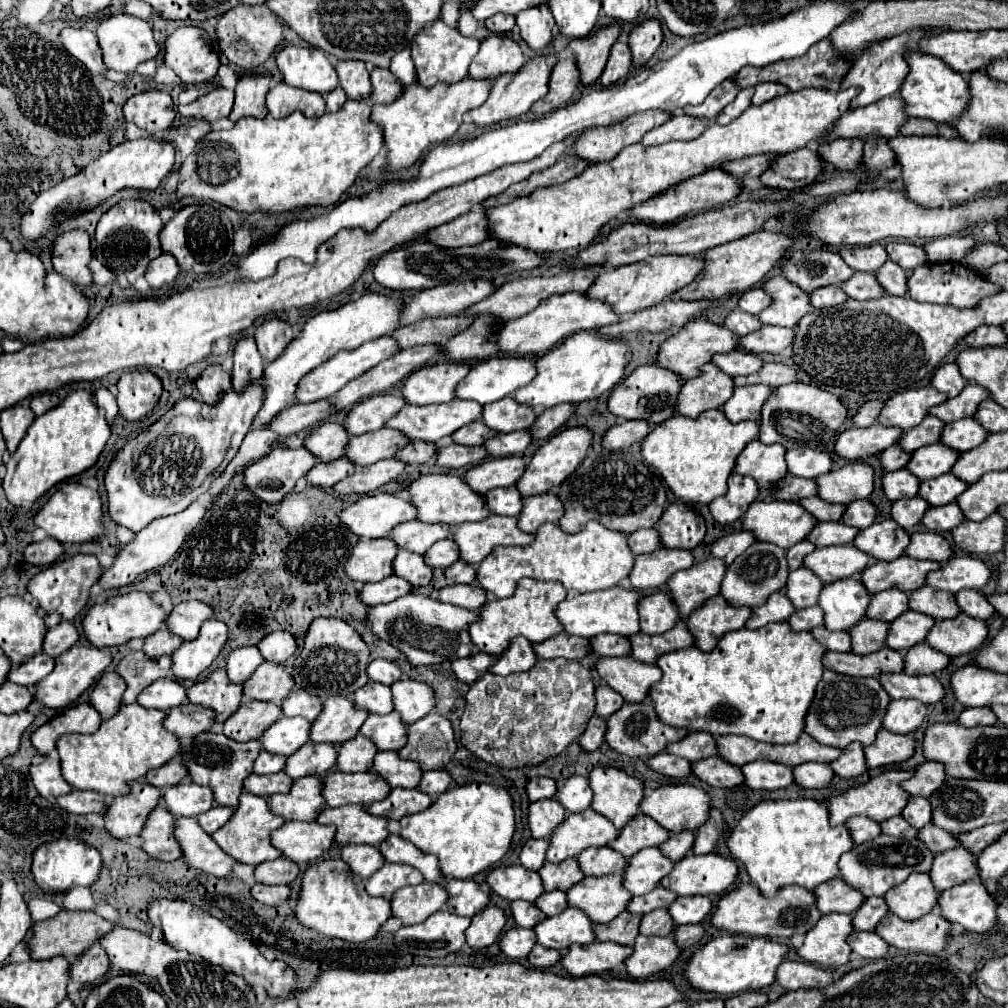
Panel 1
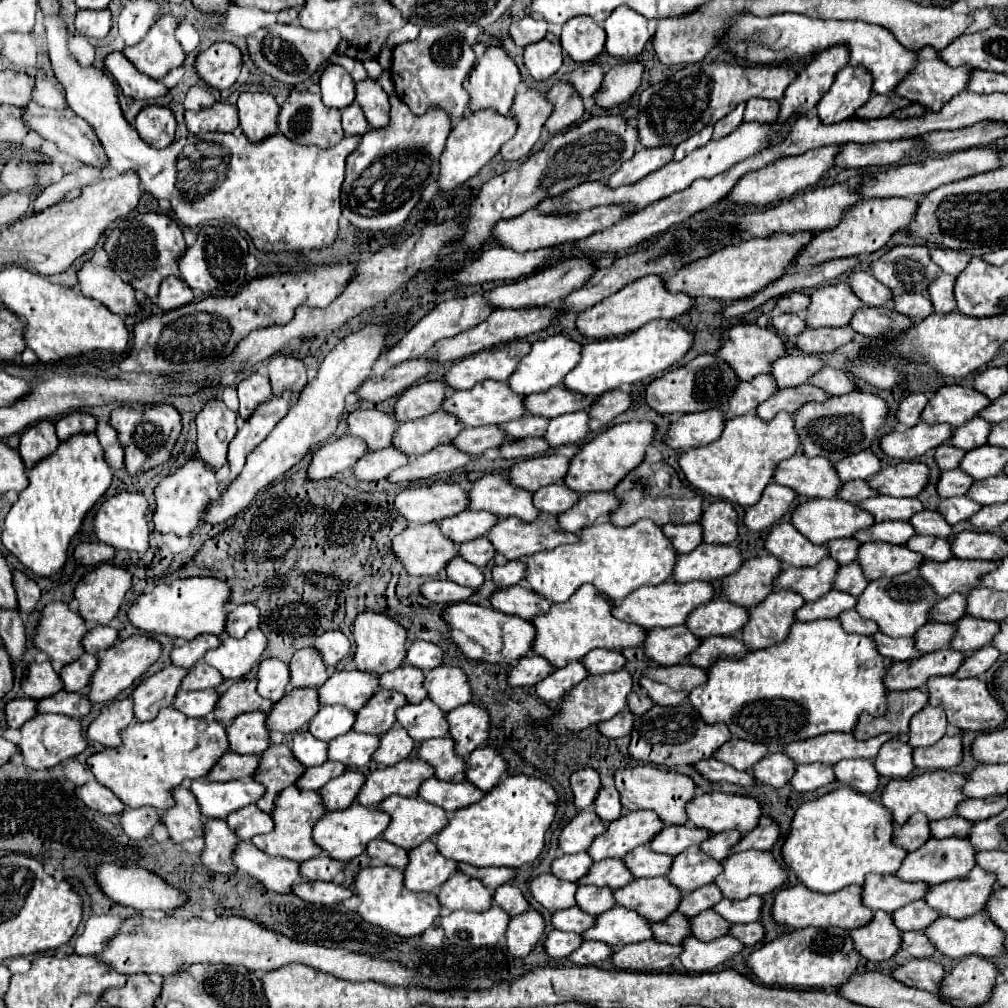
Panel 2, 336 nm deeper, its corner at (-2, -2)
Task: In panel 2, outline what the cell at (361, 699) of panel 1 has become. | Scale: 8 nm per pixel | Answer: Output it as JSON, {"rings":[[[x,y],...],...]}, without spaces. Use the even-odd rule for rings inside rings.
{"rings":[[[404,662],[400,668],[380,676],[380,688],[400,692],[406,696],[408,704],[418,704],[426,698],[422,680],[424,680],[424,672],[420,672],[418,668],[412,668],[408,662]]]}

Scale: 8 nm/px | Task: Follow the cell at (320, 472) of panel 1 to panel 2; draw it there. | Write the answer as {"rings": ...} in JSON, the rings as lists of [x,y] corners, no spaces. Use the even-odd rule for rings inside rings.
{"rings":[[[384,448],[378,452],[368,452],[364,454],[356,464],[354,464],[354,476],[358,480],[382,480],[386,478],[392,470],[404,466],[408,462],[408,456],[402,456],[400,450],[396,448]]]}

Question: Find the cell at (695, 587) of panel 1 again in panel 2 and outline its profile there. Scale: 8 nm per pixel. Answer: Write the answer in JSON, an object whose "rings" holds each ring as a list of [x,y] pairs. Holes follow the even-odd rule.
{"rings":[[[774,556],[744,560],[740,570],[722,578],[720,594],[736,606],[752,608],[772,592],[772,580],[780,570],[782,566]]]}

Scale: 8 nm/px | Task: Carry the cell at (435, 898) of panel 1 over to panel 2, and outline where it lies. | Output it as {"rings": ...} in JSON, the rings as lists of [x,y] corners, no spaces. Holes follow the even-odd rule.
{"rings":[[[454,872],[438,890],[438,902],[448,910],[480,912],[490,908],[492,892],[488,892],[488,888],[480,884],[480,880],[460,876],[460,872]]]}

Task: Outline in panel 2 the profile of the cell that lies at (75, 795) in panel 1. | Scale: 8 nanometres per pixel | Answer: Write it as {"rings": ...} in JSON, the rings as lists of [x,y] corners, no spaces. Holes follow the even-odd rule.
{"rings":[[[124,808],[118,820],[122,830],[136,840],[150,836],[150,828],[154,824],[160,824],[160,816],[152,808]]]}

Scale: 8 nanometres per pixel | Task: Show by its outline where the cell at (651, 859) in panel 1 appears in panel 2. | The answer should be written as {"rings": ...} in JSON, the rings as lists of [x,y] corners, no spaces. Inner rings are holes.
{"rings":[[[692,846],[672,860],[672,866],[666,878],[678,890],[692,892],[704,884],[712,884],[714,878],[720,874],[720,870],[722,870],[720,862],[700,852],[698,846]]]}

